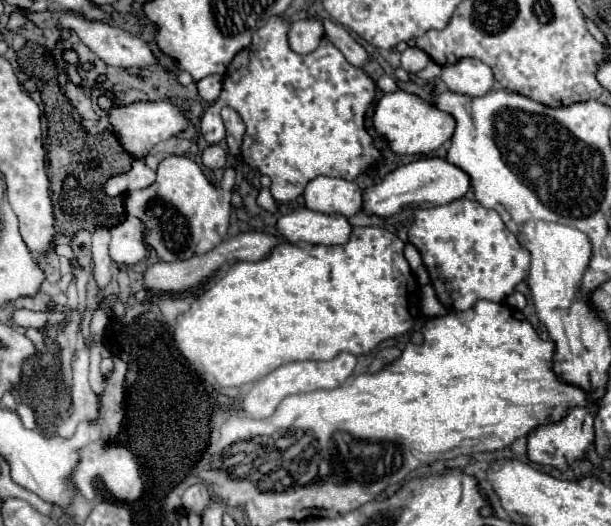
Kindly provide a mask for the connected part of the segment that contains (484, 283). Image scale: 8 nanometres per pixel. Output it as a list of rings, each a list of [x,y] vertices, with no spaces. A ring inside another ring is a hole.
[[[457,199],[447,205],[437,205],[429,209],[415,209],[415,221],[409,227],[409,243],[413,243],[423,263],[429,271],[433,289],[447,311],[467,311],[479,299],[489,299],[495,303],[505,303],[515,287],[527,277],[531,255],[521,247],[517,237],[505,227],[497,211],[483,207],[475,199]]]

